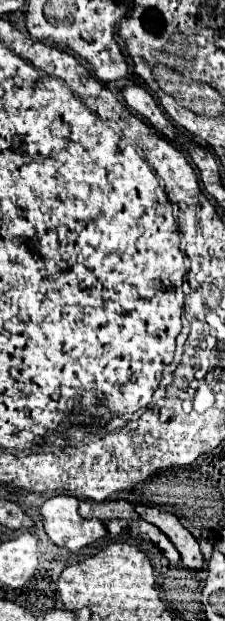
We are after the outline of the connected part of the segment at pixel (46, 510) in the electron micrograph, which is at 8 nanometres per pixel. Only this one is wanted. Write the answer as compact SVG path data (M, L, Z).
M57 495L39 507L49 539L73 553L107 535L99 519L83 519L77 513L79 501L71 495Z

